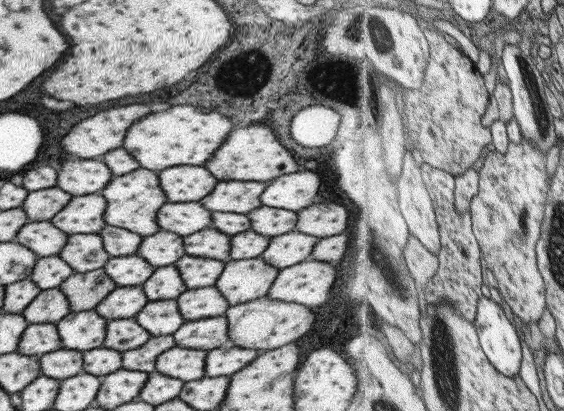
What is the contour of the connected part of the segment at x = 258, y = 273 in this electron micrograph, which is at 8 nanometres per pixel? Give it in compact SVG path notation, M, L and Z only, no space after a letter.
M260 258L230 260L224 264L224 270L214 286L228 302L228 306L234 306L254 298L266 297L276 272L276 268L264 264Z

